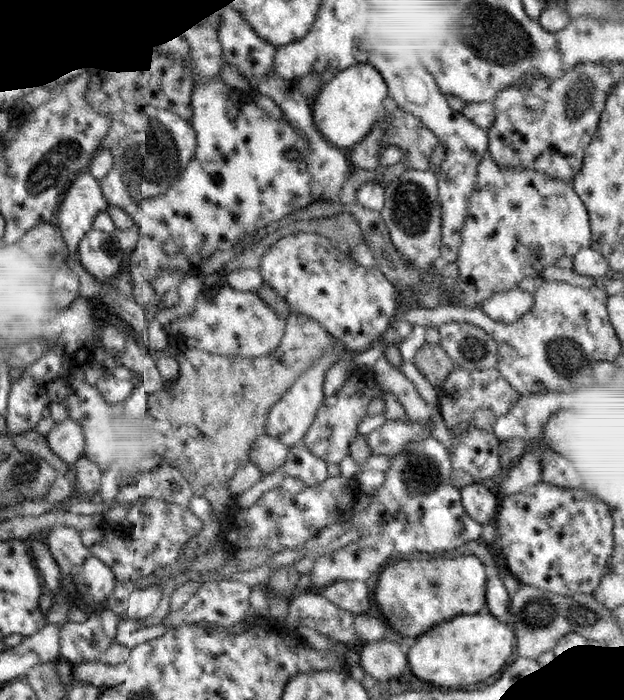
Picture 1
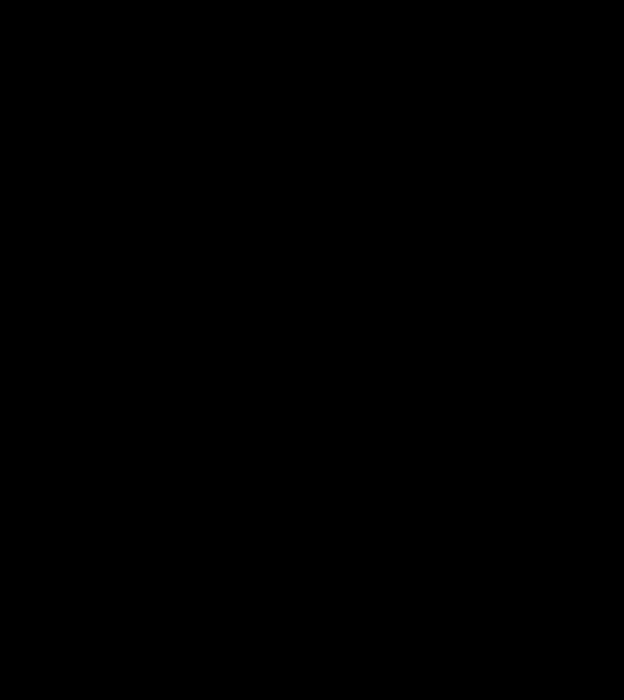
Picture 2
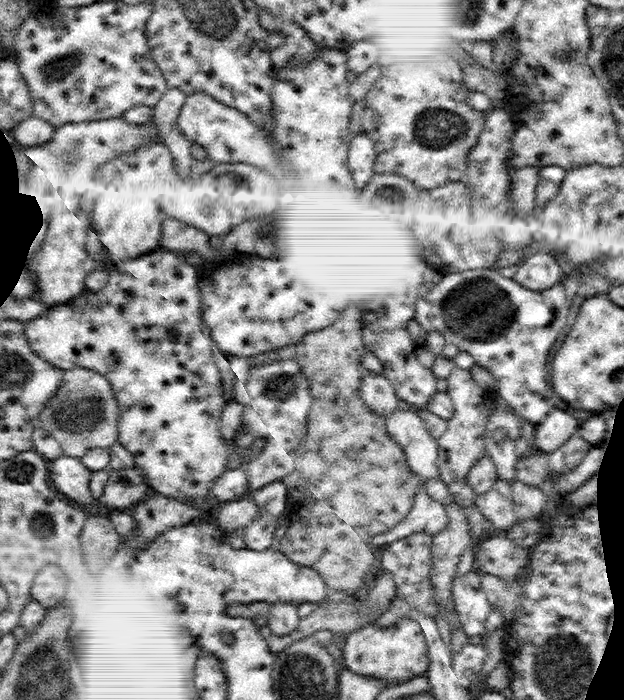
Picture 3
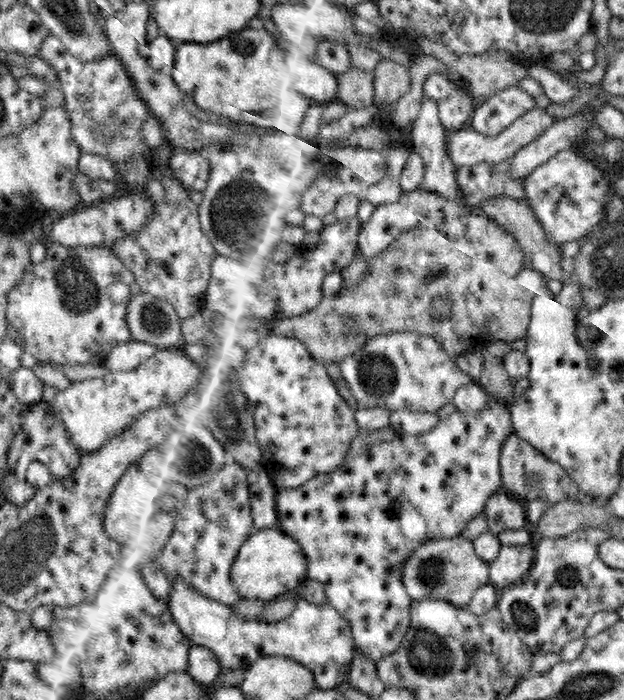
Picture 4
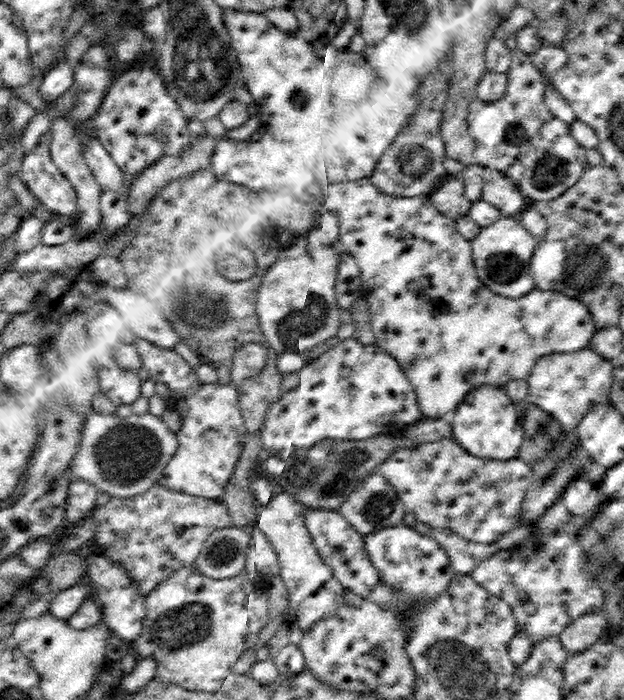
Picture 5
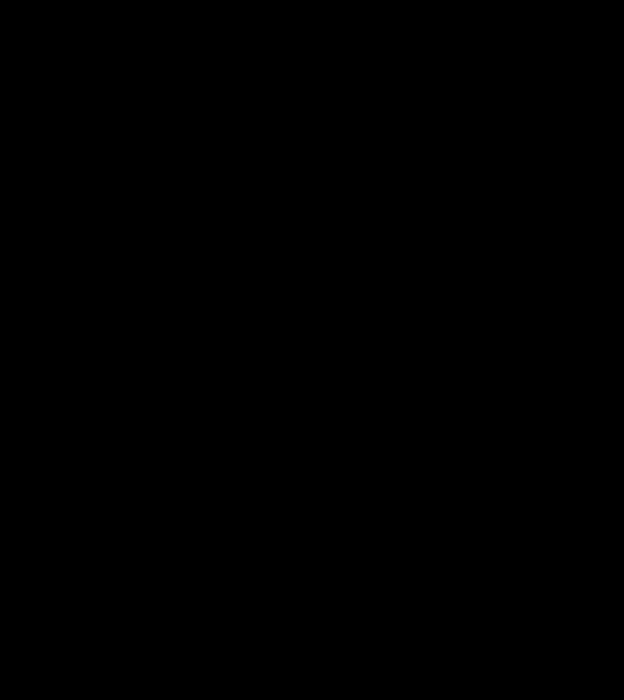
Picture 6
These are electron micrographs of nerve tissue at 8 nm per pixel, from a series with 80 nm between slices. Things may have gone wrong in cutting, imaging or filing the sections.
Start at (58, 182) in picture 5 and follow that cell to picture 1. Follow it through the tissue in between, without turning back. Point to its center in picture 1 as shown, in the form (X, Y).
(136, 604)

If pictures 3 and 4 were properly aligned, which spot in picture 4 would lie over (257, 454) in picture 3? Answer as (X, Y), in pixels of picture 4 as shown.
(437, 389)

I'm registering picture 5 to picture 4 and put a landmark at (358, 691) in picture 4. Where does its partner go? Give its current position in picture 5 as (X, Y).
(618, 344)

